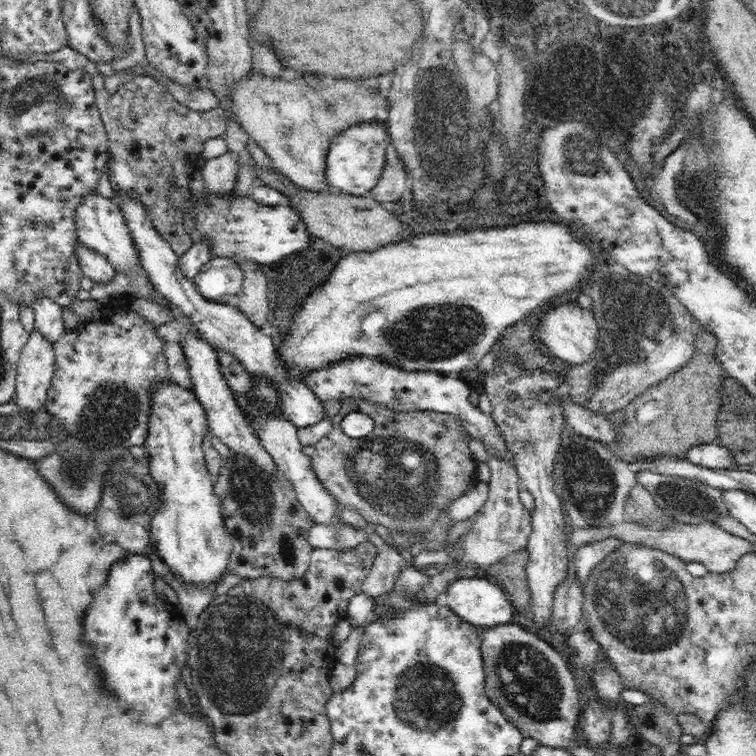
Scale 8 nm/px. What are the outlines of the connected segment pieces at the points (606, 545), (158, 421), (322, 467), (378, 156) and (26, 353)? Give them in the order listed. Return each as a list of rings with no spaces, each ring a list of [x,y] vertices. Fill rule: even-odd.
[[[604,538],[594,540],[594,542],[580,542],[580,546],[575,551],[575,566],[580,579],[588,579],[590,570],[602,562],[611,552],[614,552],[622,542],[618,538]]]
[[[172,377],[152,380],[146,388],[146,395],[148,395],[148,424],[143,448],[149,474],[156,484],[160,501],[152,520],[155,554],[184,578],[184,581],[192,583],[214,581],[224,572],[232,552],[232,545],[223,526],[220,501],[214,495],[212,477],[209,475],[203,452],[205,434],[209,431],[206,409],[194,390],[180,386]]]
[[[350,397],[341,399],[341,409],[333,418],[333,427],[315,445],[315,454],[311,460],[318,479],[343,507],[355,509],[367,523],[380,524],[387,528],[391,535],[404,533],[414,535],[416,540],[420,540],[434,528],[438,518],[452,501],[468,494],[472,488],[476,488],[476,484],[480,484],[478,460],[470,450],[470,440],[472,437],[453,414],[421,408],[411,411],[394,410],[373,400]],[[350,412],[365,412],[374,419],[375,427],[368,437],[354,440],[342,435],[343,418]]]
[[[360,124],[340,133],[331,140],[326,157],[326,186],[344,190],[351,195],[364,195],[376,186],[385,160],[385,128],[380,124]]]
[[[34,331],[29,335],[19,358],[13,396],[16,408],[30,413],[37,413],[41,408],[45,408],[53,372],[52,344],[44,341],[42,336]]]

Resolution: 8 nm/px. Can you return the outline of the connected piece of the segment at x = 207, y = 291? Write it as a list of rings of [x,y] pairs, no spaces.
[[[211,258],[193,283],[198,292],[209,301],[215,303],[230,302],[230,298],[242,290],[244,270],[230,258]]]

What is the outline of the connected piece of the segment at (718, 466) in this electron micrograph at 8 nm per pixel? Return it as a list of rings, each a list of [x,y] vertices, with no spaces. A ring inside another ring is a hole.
[[[717,442],[694,447],[688,456],[688,461],[703,470],[730,470],[732,472],[734,465],[738,466],[738,461],[729,448]]]

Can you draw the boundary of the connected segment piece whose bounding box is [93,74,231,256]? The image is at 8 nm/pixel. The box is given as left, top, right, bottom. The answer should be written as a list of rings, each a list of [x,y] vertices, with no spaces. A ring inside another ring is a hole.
[[[136,74],[132,80],[126,81],[116,90],[116,94],[114,93],[112,96],[112,102],[110,102],[111,92],[105,87],[103,77],[95,78],[93,85],[96,91],[95,103],[99,107],[111,144],[109,180],[114,194],[118,195],[119,205],[124,208],[130,203],[140,203],[140,207],[144,209],[146,217],[150,219],[150,225],[154,227],[154,231],[170,245],[176,256],[183,255],[192,248],[193,237],[186,232],[184,223],[180,219],[180,213],[168,205],[166,193],[164,193],[166,176],[175,176],[173,180],[186,188],[189,176],[201,158],[200,154],[204,148],[204,142],[216,136],[226,136],[228,128],[230,128],[230,116],[222,104],[203,112],[192,110],[188,106],[180,104],[152,75]]]

